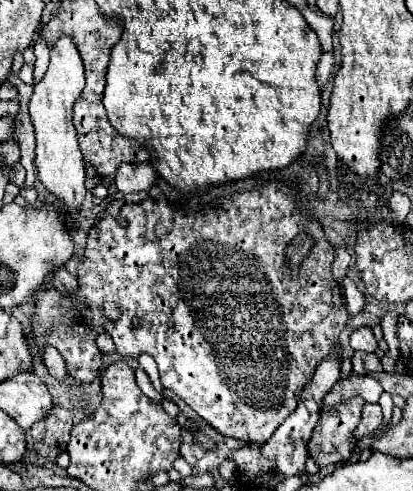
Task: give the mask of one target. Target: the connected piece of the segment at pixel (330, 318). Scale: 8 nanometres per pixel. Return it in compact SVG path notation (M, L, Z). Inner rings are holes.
M275 178L255 186L247 188L241 186L241 182L231 182L231 184L219 184L219 186L203 186L197 188L195 192L183 192L181 194L181 214L167 202L167 198L157 196L157 198L147 198L145 202L139 204L125 204L121 208L121 218L127 220L127 224L121 224L117 218L107 216L99 220L87 236L87 248L83 260L79 260L77 266L77 278L79 278L79 290L65 292L63 296L49 296L47 290L39 290L35 294L35 312L31 316L31 330L35 344L39 348L39 354L45 352L45 346L53 346L61 352L65 364L67 364L67 374L73 376L75 380L83 384L91 384L101 374L102 359L101 353L96 346L97 336L105 330L115 346L117 352L123 358L137 358L139 354L149 354L159 366L159 376L163 388L175 392L185 404L189 404L211 428L215 428L219 434L243 440L243 442L267 442L273 432L279 428L279 424L297 408L297 398L303 390L303 386L311 380L315 366L327 358L331 352L333 344L339 340L337 336L343 332L347 324L347 308L343 302L343 294L339 284L333 280L331 274L331 264L333 264L333 246L327 242L323 228L319 224L319 216L311 212L309 208L303 208L295 202L295 190ZM297 234L307 234L315 240L313 248L307 252L307 258L299 268L287 266L287 256L285 256L285 246L289 246L291 238ZM107 308L115 310L115 314L109 318ZM133 320L139 320L139 326L133 328Z

